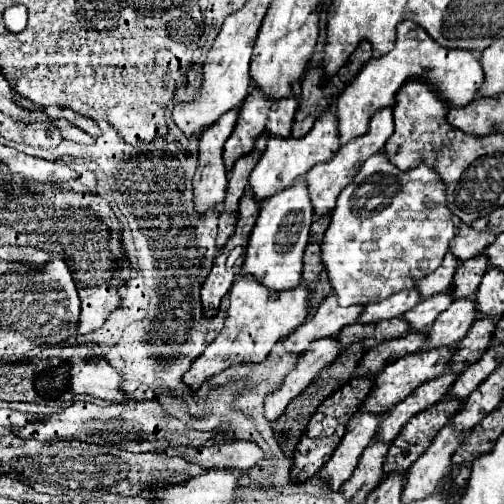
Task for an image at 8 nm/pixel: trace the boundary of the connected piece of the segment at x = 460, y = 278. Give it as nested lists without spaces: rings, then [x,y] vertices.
[[[478,255],[478,257],[472,257],[472,259],[460,263],[456,273],[454,273],[452,285],[450,285],[452,289],[448,291],[448,293],[452,293],[454,301],[456,299],[468,299],[470,295],[474,295],[486,269],[488,269],[488,261],[484,255]]]

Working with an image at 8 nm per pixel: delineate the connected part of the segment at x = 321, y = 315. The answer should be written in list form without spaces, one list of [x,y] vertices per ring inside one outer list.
[[[330,295],[324,299],[324,303],[316,309],[312,319],[306,319],[294,333],[290,333],[284,339],[284,347],[288,353],[300,355],[306,353],[308,345],[320,337],[336,337],[342,327],[356,323],[356,317],[360,315],[362,305],[350,305],[340,307],[336,301],[336,295]]]

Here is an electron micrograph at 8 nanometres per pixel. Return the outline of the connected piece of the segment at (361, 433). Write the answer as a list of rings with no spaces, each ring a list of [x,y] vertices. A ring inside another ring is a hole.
[[[356,413],[352,421],[348,421],[348,429],[338,449],[332,453],[330,461],[318,473],[318,479],[324,481],[332,491],[340,491],[340,485],[356,469],[360,453],[372,443],[380,419],[382,417],[374,413]]]

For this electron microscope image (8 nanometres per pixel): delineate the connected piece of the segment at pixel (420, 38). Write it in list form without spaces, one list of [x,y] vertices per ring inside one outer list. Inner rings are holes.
[[[402,21],[398,25],[396,47],[378,59],[370,59],[356,75],[356,79],[340,95],[336,109],[340,143],[346,145],[350,139],[364,135],[368,131],[372,115],[378,109],[392,107],[398,89],[410,79],[420,79],[432,85],[440,99],[448,105],[464,107],[476,97],[476,91],[484,81],[484,71],[474,53],[462,49],[444,49],[422,27],[418,27],[412,21]]]

